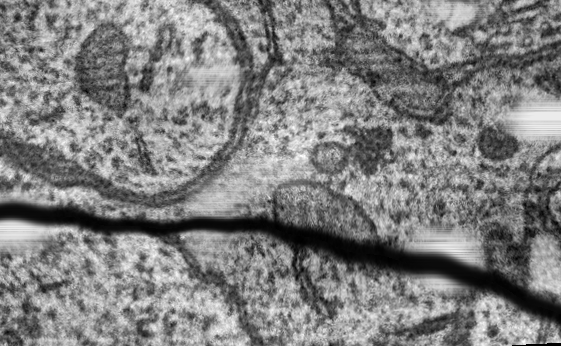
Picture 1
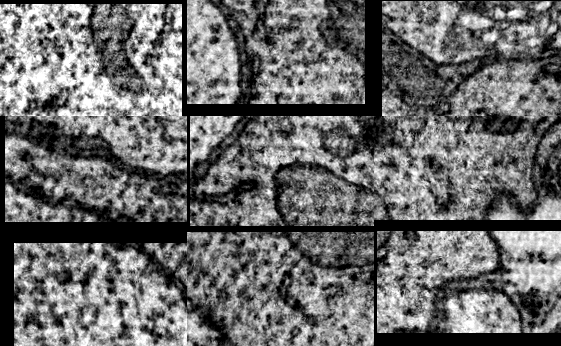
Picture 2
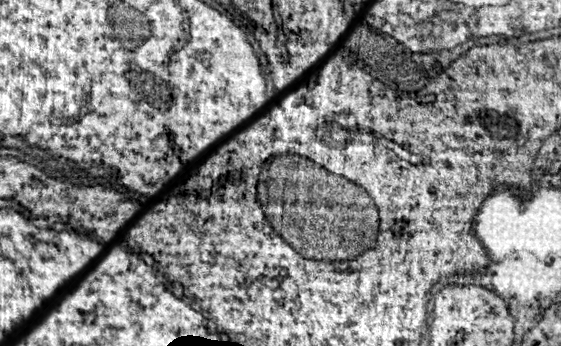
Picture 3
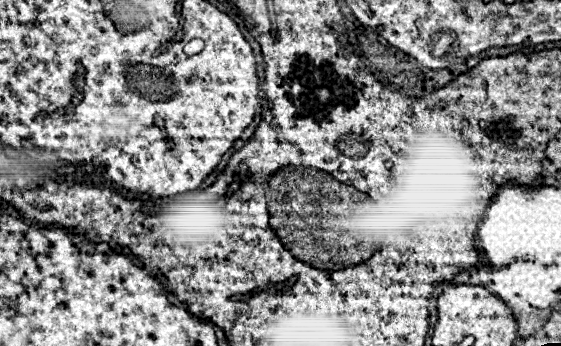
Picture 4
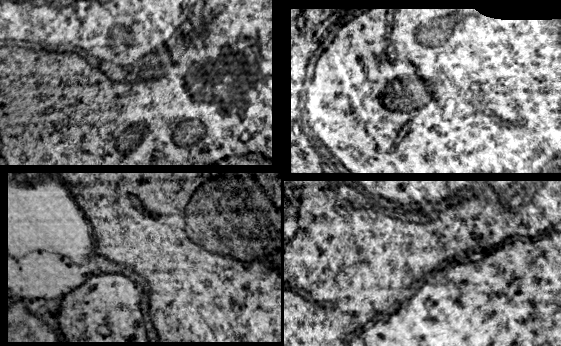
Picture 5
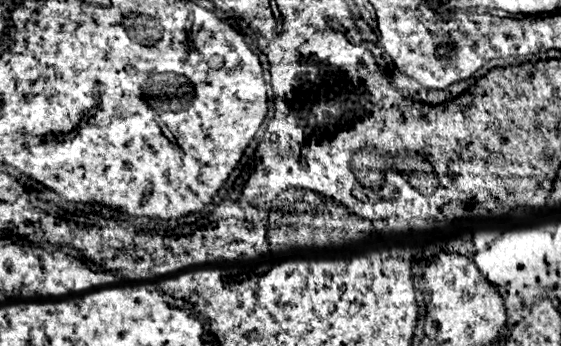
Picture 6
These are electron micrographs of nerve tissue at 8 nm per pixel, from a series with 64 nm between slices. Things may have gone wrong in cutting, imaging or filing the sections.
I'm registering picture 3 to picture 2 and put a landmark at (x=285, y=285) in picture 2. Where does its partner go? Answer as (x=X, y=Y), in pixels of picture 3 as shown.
(x=281, y=277)

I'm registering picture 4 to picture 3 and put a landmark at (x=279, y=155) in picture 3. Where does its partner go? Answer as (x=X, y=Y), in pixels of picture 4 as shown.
(x=291, y=167)

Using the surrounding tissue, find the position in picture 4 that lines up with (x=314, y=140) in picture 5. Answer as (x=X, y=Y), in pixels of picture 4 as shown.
(x=252, y=131)

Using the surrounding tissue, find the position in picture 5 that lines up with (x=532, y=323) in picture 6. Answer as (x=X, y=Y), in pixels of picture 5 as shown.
(x=37, y=323)

